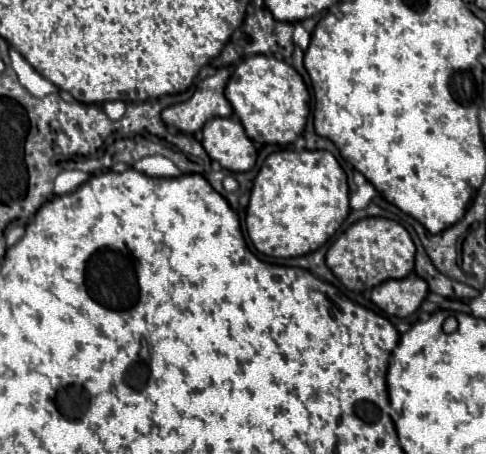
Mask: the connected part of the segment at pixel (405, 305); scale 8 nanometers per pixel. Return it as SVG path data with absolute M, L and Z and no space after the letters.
M411 273L405 279L389 279L377 285L371 291L371 301L389 315L409 317L419 309L427 293L429 287L425 287L425 279L417 279L417 275Z

